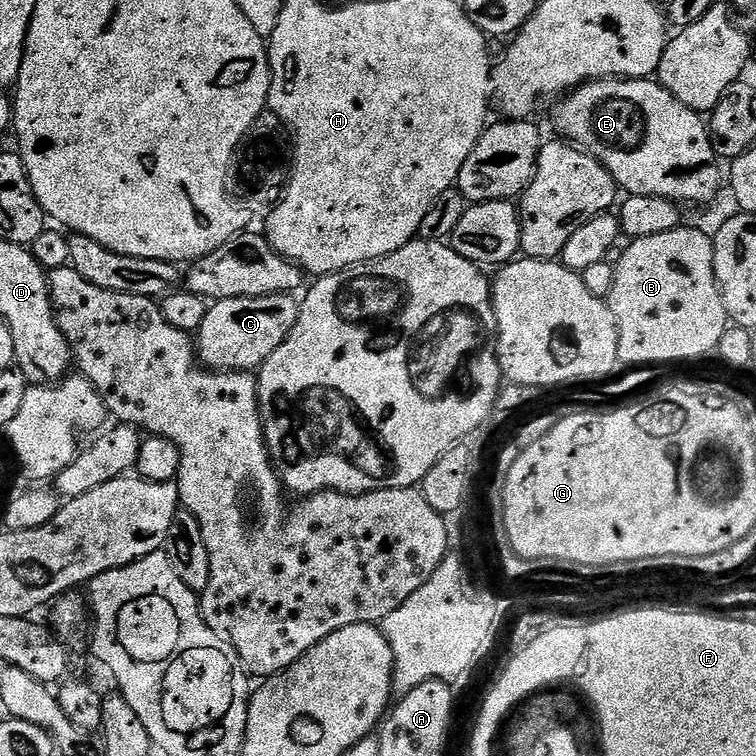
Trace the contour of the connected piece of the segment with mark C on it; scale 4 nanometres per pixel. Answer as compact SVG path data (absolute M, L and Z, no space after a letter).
M286 292L270 294L269 296L217 300L209 307L206 318L202 318L200 331L194 336L199 359L214 370L238 372L259 369L260 365L264 363L264 359L270 354L274 354L274 350L278 350L278 346L282 346L282 342L291 334L299 313L300 305L297 297Z

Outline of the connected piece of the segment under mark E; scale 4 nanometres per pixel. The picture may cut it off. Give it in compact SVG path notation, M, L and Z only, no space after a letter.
M652 78L590 80L573 88L559 101L561 137L575 142L613 176L625 193L661 196L677 205L704 204L720 192L720 168L709 125L701 113L686 107L670 90Z

